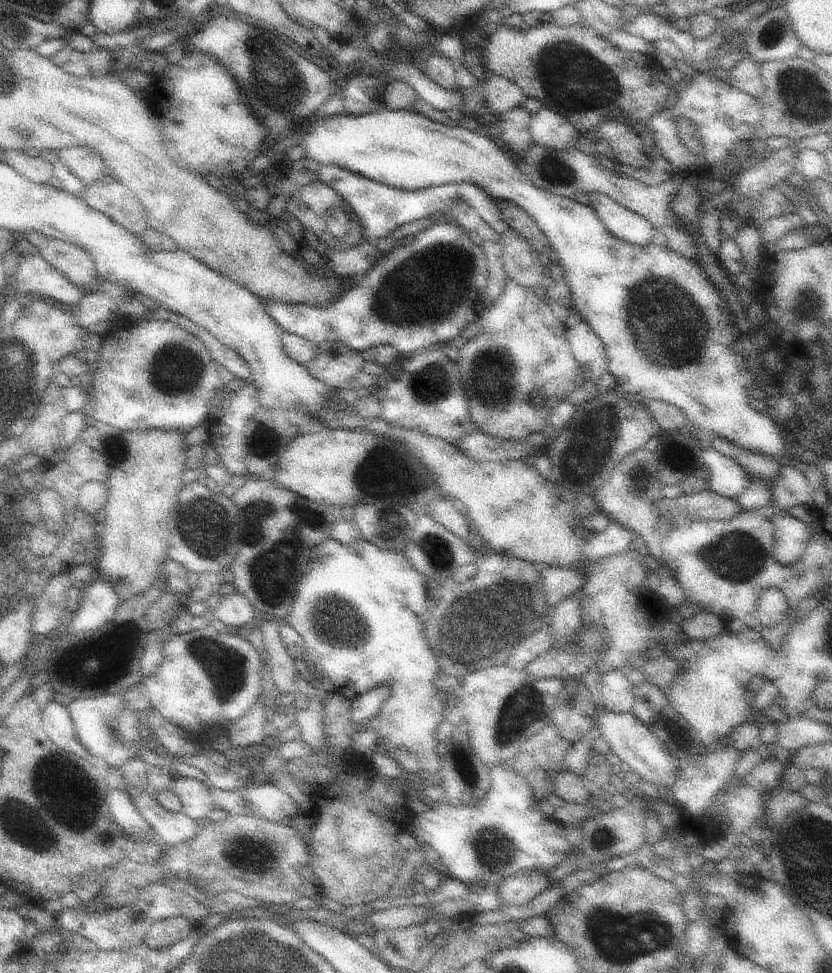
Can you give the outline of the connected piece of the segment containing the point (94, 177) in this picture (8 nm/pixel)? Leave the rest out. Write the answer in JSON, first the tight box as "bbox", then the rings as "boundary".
{"bbox":[59,148,107,186],"boundary":[[[65,148],[59,152],[59,160],[65,162],[65,166],[81,180],[83,186],[107,178],[107,168],[91,148]]]}

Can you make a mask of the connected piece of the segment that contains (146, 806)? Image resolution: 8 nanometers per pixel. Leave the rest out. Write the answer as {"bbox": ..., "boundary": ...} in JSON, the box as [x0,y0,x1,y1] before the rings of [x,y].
{"bbox":[125,788,203,848],"boundary":[[[125,788],[125,790],[127,796],[133,800],[135,810],[149,824],[149,828],[163,842],[165,848],[191,840],[203,828],[203,822],[195,822],[183,812],[167,812],[145,790],[139,788]]]}

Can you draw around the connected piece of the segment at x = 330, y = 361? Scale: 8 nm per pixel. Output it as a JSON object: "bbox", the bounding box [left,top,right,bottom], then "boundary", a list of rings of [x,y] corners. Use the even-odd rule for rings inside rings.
{"bbox":[307,342,363,390],"boundary":[[[321,342],[317,346],[317,356],[307,364],[311,378],[325,382],[331,390],[349,388],[349,380],[363,370],[361,354],[353,352],[341,342]]]}

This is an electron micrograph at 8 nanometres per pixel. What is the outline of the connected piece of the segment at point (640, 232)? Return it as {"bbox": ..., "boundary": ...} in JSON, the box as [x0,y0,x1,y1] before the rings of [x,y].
{"bbox":[587,192,657,246],"boundary":[[[591,192],[587,194],[587,198],[589,198],[589,206],[593,208],[601,224],[617,240],[625,240],[627,244],[635,244],[635,246],[645,246],[653,242],[653,236],[657,232],[647,220],[633,214],[631,210],[625,210],[623,206],[619,206],[617,202],[613,202],[601,192]]]}

